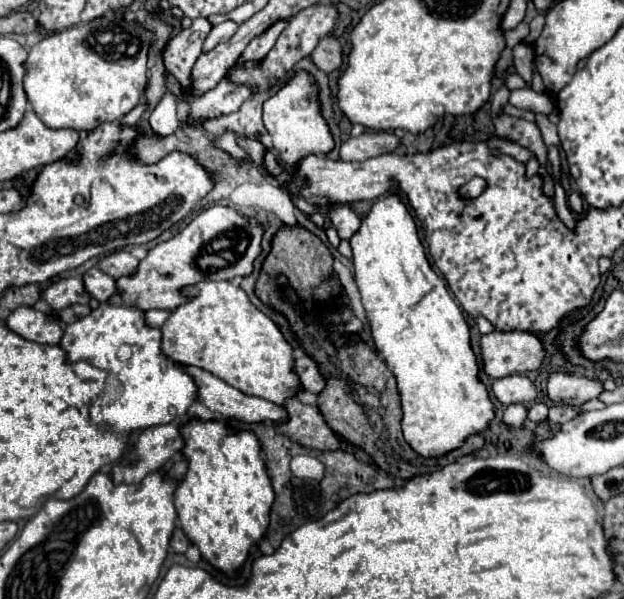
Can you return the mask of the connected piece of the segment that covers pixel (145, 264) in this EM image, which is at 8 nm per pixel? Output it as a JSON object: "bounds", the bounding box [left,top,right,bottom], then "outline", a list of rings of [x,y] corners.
{"bounds":[109,205,263,311],"outline":[[[213,205],[213,207],[205,209],[203,213],[199,213],[173,239],[155,245],[147,253],[147,257],[139,261],[139,267],[137,267],[137,271],[133,275],[115,279],[117,291],[109,299],[109,303],[125,305],[125,307],[137,307],[139,311],[149,311],[149,309],[173,311],[177,305],[185,303],[185,299],[181,295],[181,287],[185,287],[185,285],[193,285],[193,283],[199,283],[203,279],[207,279],[207,281],[221,281],[221,279],[233,279],[233,277],[249,275],[253,271],[253,259],[261,251],[261,235],[263,235],[263,227],[261,225],[251,227],[251,225],[247,225],[247,221],[235,209],[223,207],[223,205]]]}

